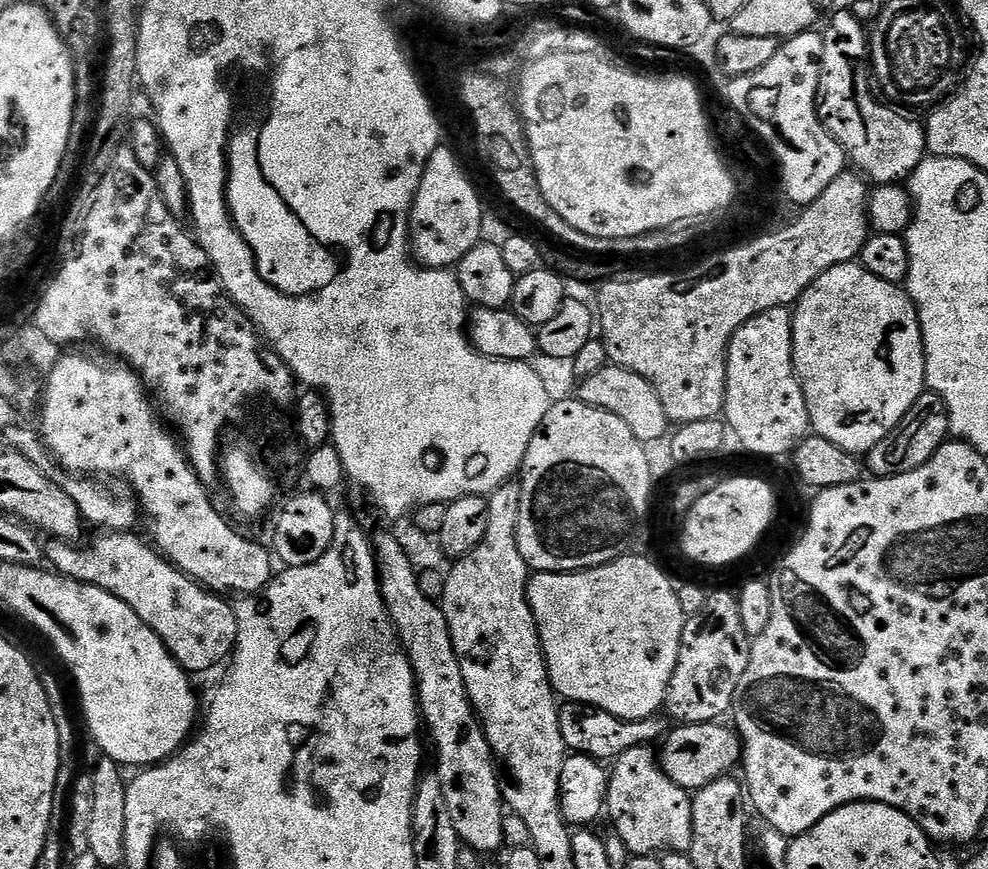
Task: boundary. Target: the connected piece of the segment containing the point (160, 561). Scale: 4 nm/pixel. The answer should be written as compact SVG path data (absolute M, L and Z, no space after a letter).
M101 531L100 536L92 540L89 548L79 548L81 545L66 540L49 539L43 545L44 554L49 564L59 575L68 576L71 580L81 580L84 584L93 584L126 602L158 638L171 650L172 657L184 667L185 672L208 672L215 664L223 665L231 657L236 647L236 635L238 634L238 622L236 610L231 603L227 604L223 595L206 589L191 580L184 572L180 572L147 539L136 536L135 531L110 532Z

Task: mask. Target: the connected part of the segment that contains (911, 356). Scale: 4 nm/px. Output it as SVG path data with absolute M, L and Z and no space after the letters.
M859 262L839 264L826 270L800 295L792 312L792 353L794 354L796 374L800 378L808 413L812 419L811 431L815 435L834 442L834 446L842 446L842 450L853 454L867 454L874 446L878 446L878 442L882 442L882 438L886 438L886 434L890 434L900 425L902 418L910 410L910 406L914 406L914 402L918 402L918 398L926 391L924 343L914 302L901 285L882 282L882 278L870 274L870 270L866 270L864 265Z

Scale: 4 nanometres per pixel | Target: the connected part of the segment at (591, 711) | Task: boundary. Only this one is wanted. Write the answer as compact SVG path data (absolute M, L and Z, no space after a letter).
M575 702L561 703L559 710L565 749L569 753L589 756L601 762L614 762L626 754L626 750L634 750L643 744L655 745L663 741L670 731L669 717L664 714L647 716L641 720L623 720L601 708Z

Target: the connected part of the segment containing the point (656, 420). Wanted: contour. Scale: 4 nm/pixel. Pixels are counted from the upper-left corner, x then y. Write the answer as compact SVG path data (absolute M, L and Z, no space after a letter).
M609 366L598 370L598 374L590 374L579 381L580 392L578 398L583 404L606 410L626 422L630 430L634 430L636 437L645 445L652 446L655 440L669 435L670 421L662 406L662 398L654 390L654 386L637 372L619 366Z

